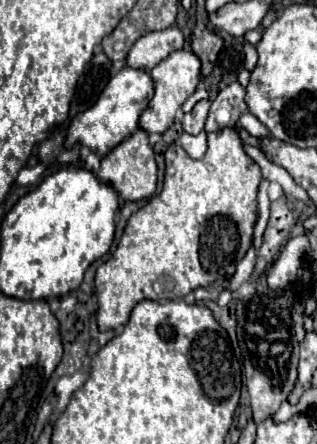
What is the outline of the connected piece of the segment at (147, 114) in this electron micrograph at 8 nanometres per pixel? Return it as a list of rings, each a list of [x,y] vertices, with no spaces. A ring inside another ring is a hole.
[[[176,50],[166,60],[162,60],[156,68],[152,68],[150,76],[156,84],[156,92],[148,108],[140,116],[140,128],[146,130],[148,134],[152,132],[164,134],[174,124],[176,110],[182,108],[182,104],[188,100],[188,96],[196,90],[198,82],[202,80],[202,64],[200,64],[200,58],[192,50]]]

